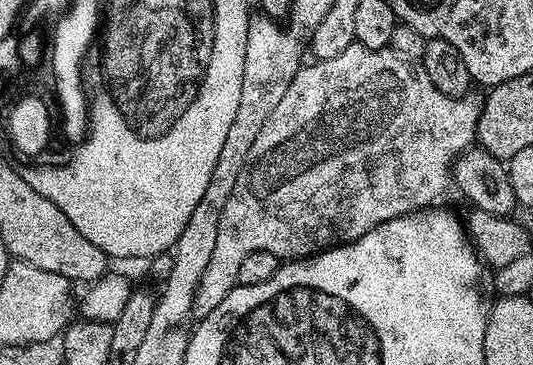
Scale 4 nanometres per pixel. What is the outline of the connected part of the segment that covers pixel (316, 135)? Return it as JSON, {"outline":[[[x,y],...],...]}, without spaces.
{"outline":[[[354,43],[338,54],[336,58],[327,58],[316,62],[306,63],[295,74],[291,86],[287,86],[287,94],[275,106],[271,118],[263,122],[263,130],[255,138],[251,146],[247,162],[243,166],[243,174],[239,174],[239,182],[235,182],[235,190],[231,190],[231,198],[227,198],[227,206],[223,210],[223,218],[219,218],[219,235],[215,241],[215,251],[211,254],[211,262],[207,265],[207,271],[199,282],[199,290],[195,294],[193,312],[198,317],[211,314],[227,294],[237,287],[239,278],[239,266],[247,259],[247,254],[255,250],[271,250],[279,258],[304,258],[316,256],[318,252],[326,252],[329,248],[335,248],[338,244],[350,244],[363,234],[375,230],[383,222],[391,222],[395,218],[405,216],[408,212],[419,212],[422,208],[436,205],[437,200],[445,192],[445,187],[450,187],[451,173],[454,160],[462,152],[474,147],[477,138],[477,123],[483,103],[480,95],[466,94],[455,97],[443,94],[431,86],[431,78],[427,78],[425,69],[416,60],[403,58],[403,54],[395,54],[393,48],[380,48],[379,50],[367,50],[367,46]]]}

